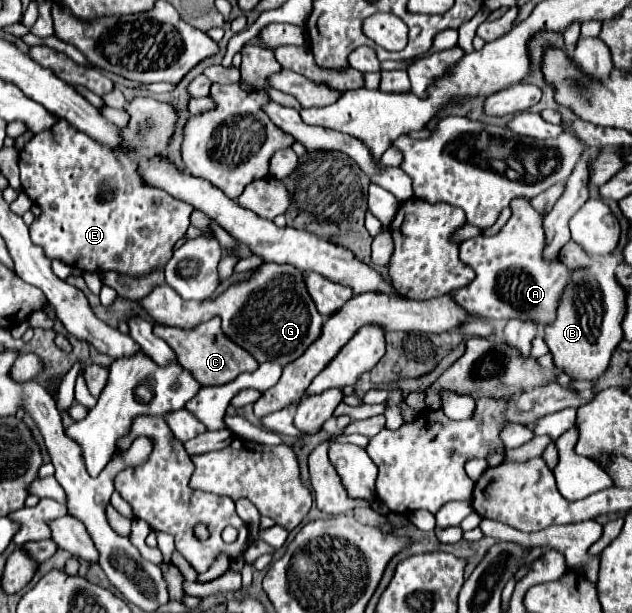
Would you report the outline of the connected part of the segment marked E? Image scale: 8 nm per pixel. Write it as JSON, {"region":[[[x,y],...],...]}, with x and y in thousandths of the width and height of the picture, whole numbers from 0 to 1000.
{"region":[[[93,194],[84,214],[65,214],[30,250],[33,305],[46,325],[65,341],[65,351],[46,367],[49,393],[68,403],[78,423],[93,423],[109,436],[128,442],[166,445],[182,442],[204,452],[223,452],[242,445],[242,439],[261,432],[274,416],[277,396],[293,387],[299,370],[302,334],[271,321],[267,315],[236,305],[217,285],[217,259],[176,246],[141,220],[116,210],[103,194]]]}

